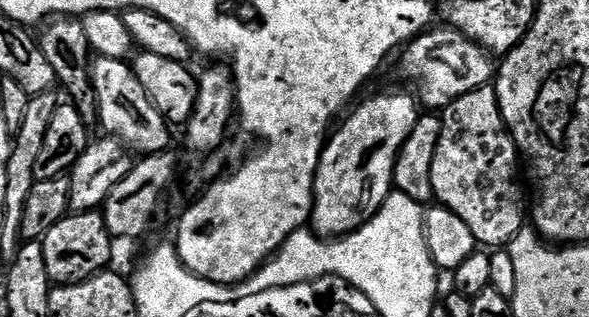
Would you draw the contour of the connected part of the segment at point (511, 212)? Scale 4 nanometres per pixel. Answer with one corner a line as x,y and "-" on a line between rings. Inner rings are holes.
495,86
479,87
478,89
474,89
471,93
462,93
462,97
458,97
449,107
443,108
442,118
440,120
438,149
434,149
434,165
430,165
432,194
435,202
439,204
439,206
450,209
455,215
462,217
462,221
466,221
466,226
470,229
470,233
474,233
477,244
483,245
485,248
503,248
505,245
511,244
512,238
515,237
516,234
525,230
526,203
524,207
524,187
520,184
520,163
522,167
522,159
518,154
518,148
514,140
512,140
512,135
508,132
508,126
504,123
504,118
500,112

